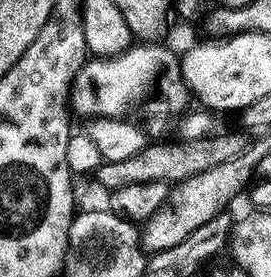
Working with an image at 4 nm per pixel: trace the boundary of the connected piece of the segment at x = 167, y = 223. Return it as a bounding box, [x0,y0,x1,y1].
[141,154,255,254]

